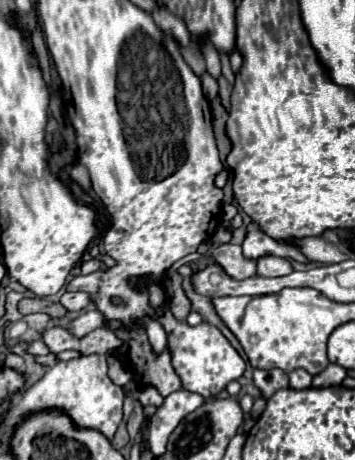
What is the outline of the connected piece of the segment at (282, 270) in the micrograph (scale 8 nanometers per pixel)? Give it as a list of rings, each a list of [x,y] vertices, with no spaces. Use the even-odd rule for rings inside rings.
[[[264,256],[258,260],[258,276],[262,278],[280,278],[280,276],[288,276],[290,272],[292,266],[284,258]]]

